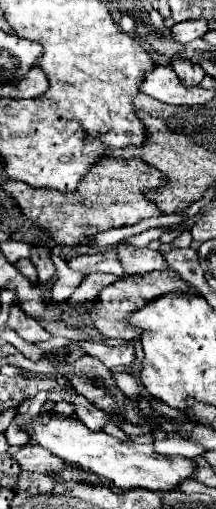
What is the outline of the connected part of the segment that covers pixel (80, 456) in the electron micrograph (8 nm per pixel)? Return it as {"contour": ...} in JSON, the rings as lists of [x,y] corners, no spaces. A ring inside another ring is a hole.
{"contour":[[[38,419],[26,425],[30,441],[46,447],[50,453],[58,455],[68,463],[76,463],[86,471],[96,473],[102,479],[108,479],[110,485],[124,491],[130,489],[150,489],[150,491],[172,491],[178,489],[184,481],[194,477],[196,463],[194,459],[184,457],[166,457],[154,451],[152,445],[140,445],[134,441],[120,441],[108,433],[94,433],[78,419],[50,419],[46,425]]]}

